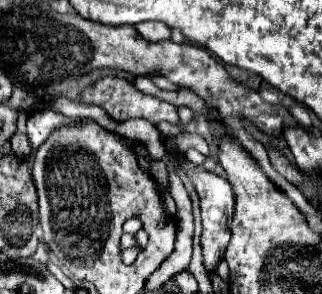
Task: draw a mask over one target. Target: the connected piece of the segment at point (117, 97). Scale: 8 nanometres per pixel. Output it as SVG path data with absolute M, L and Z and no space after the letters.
M106 76L106 78L100 78L96 80L94 84L86 86L82 92L80 92L80 100L84 104L96 104L100 106L114 122L126 122L128 118L136 118L136 116L142 116L146 118L148 122L152 122L154 126L158 126L162 120L170 122L170 124L178 124L178 110L176 106L168 104L168 102L162 102L154 96L146 96L142 92L138 92L130 80L122 78L122 76Z

